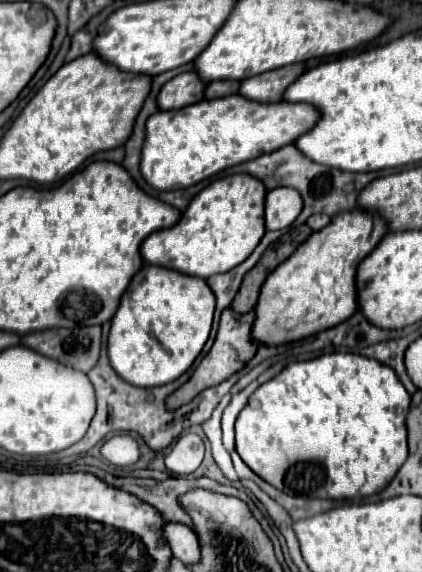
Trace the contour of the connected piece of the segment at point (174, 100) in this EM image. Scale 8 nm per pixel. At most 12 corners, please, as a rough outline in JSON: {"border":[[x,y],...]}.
{"border":[[196,72],[166,82],[160,110],[204,100],[206,82]]}

